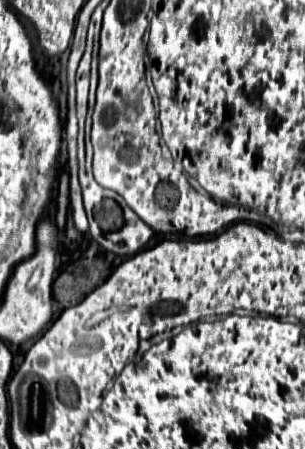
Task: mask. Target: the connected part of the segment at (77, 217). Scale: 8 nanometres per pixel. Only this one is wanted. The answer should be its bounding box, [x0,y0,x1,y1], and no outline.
[70,170,88,232]

